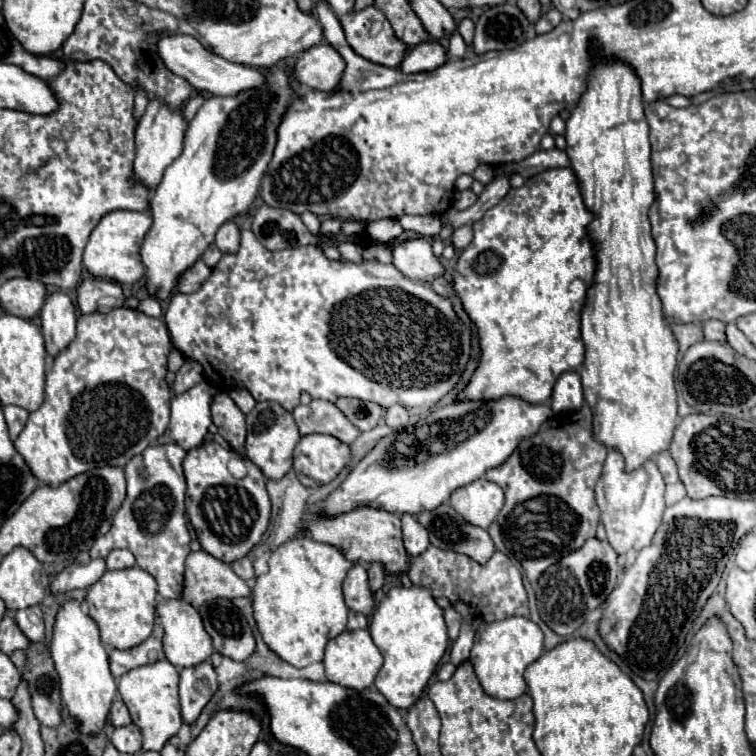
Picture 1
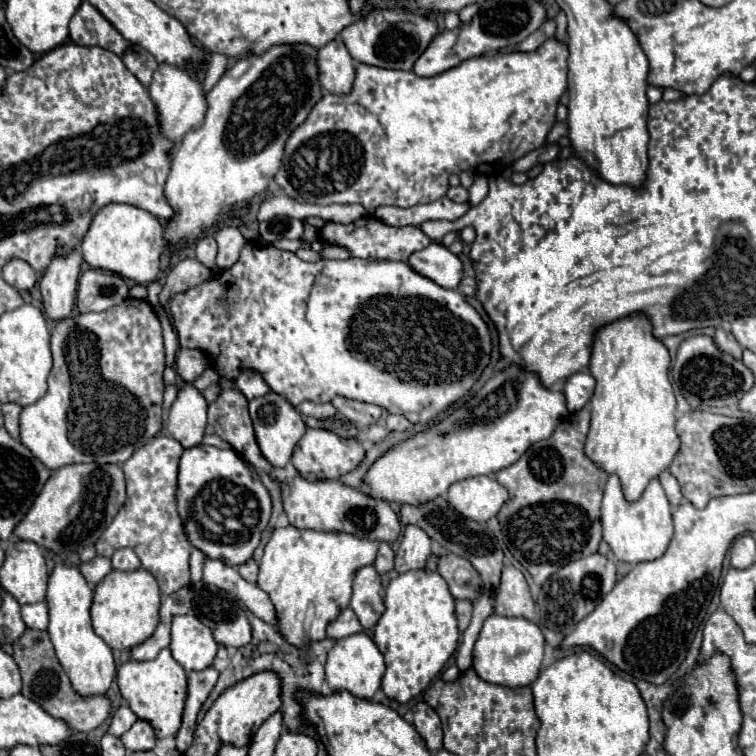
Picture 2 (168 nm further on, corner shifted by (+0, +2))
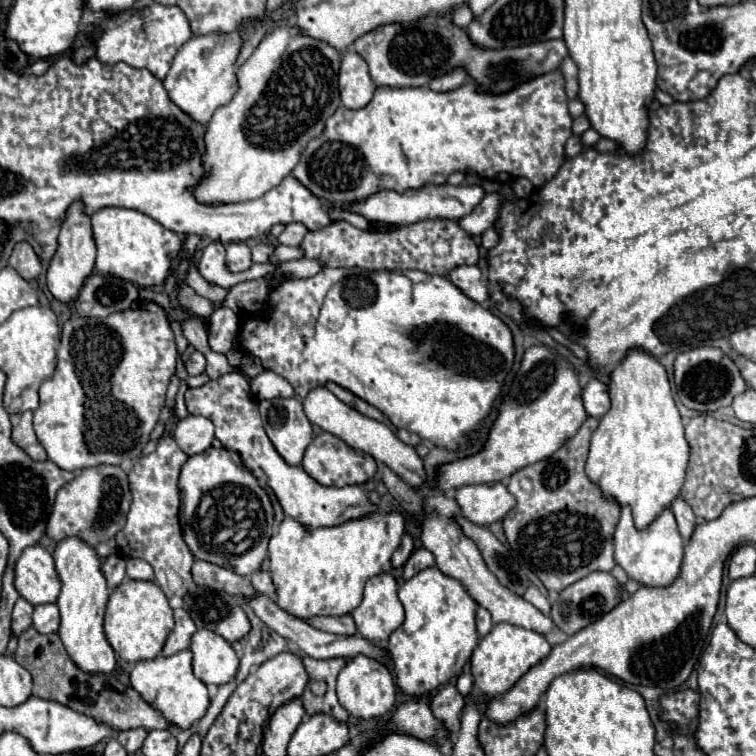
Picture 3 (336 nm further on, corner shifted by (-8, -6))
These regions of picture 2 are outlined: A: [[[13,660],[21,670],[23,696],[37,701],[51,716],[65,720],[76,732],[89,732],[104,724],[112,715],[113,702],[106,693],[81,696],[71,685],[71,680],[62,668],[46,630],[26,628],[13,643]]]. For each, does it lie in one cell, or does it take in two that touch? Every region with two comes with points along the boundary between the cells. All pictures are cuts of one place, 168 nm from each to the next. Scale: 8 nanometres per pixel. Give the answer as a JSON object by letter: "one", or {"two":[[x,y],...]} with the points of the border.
{"A":"one"}

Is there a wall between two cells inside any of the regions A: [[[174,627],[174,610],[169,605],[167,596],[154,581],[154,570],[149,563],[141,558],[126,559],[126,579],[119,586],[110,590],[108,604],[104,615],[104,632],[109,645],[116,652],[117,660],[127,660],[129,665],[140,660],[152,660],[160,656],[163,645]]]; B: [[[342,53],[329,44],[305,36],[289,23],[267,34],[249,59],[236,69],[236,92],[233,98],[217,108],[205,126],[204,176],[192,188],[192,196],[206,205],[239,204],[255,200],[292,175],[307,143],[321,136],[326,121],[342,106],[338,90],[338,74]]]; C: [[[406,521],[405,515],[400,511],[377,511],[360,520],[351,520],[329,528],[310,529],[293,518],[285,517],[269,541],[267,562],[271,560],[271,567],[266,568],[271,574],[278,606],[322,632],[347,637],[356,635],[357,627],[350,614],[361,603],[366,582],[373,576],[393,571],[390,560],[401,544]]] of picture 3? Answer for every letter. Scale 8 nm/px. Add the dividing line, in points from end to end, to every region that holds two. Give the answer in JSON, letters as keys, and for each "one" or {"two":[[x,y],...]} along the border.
{"A":{"two":[[126,577],[150,579],[153,581]]},"B":"one","C":{"two":[[349,614],[338,616],[320,614],[313,615],[306,620]]}}

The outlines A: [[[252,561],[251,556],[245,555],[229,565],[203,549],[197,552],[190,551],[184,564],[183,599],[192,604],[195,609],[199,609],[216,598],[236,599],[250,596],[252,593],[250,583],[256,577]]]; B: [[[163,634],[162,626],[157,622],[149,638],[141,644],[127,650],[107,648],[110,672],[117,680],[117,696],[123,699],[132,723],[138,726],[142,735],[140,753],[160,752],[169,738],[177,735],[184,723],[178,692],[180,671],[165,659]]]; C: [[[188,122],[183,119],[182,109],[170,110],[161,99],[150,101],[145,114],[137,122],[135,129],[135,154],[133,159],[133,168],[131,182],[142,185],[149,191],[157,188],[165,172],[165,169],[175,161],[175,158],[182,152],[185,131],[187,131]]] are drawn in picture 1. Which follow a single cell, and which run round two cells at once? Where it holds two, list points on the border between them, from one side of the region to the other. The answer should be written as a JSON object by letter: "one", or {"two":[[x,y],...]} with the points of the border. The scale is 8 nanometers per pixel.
{"A":{"two":[[231,565],[230,567],[240,577],[250,582]]},"B":{"two":[[164,659],[133,668],[117,680]]},"C":"one"}

